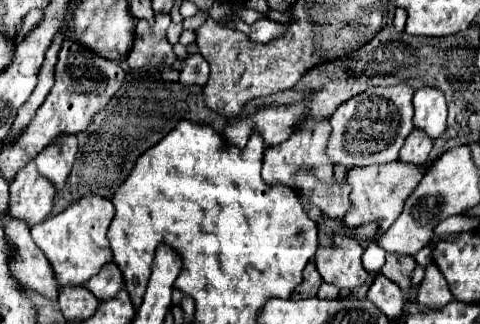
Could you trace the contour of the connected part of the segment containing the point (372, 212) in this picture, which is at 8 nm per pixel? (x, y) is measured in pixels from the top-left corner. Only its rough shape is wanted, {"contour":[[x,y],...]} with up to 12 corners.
{"contour":[[399,160],[347,170],[347,226],[387,230],[423,166]]}

